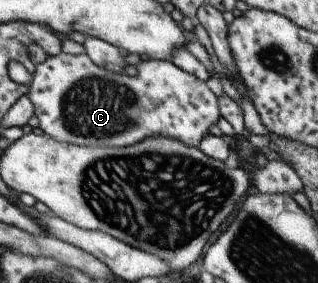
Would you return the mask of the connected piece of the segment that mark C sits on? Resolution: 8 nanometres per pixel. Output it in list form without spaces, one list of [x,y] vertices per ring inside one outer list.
[[[60,52],[48,56],[42,63],[35,65],[28,89],[33,114],[38,120],[38,131],[55,141],[77,146],[126,147],[142,141],[144,137],[162,136],[196,148],[202,137],[208,134],[208,127],[216,124],[220,117],[217,98],[205,81],[178,69],[170,60],[143,60],[135,68],[138,74],[130,77],[98,67],[86,54]]]

